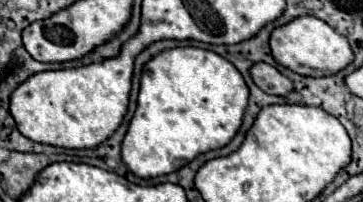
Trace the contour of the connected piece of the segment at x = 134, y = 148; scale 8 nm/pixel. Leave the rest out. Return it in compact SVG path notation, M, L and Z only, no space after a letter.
M175 47L153 57L141 77L137 111L123 139L121 155L139 179L179 171L197 155L225 147L243 123L249 87L221 55L197 47Z

